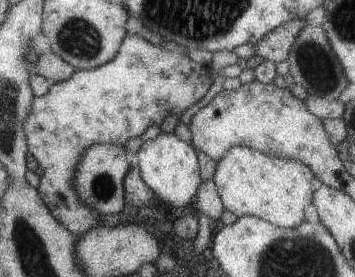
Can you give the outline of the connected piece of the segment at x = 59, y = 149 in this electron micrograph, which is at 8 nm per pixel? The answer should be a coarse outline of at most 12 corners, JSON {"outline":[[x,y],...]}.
{"outline":[[127,33],[117,56],[35,97],[38,193],[77,238],[101,225],[72,180],[207,94],[210,68]]}

